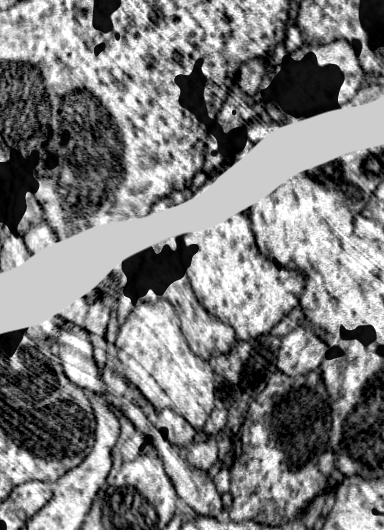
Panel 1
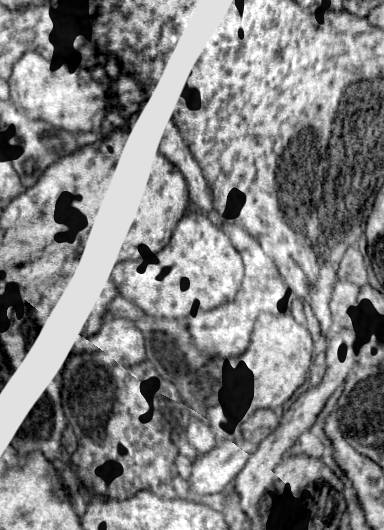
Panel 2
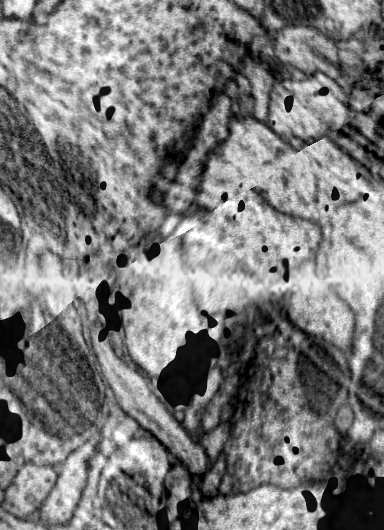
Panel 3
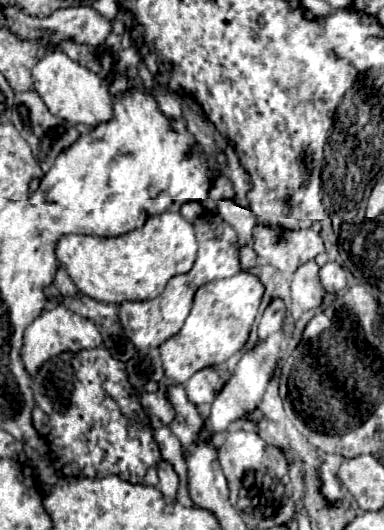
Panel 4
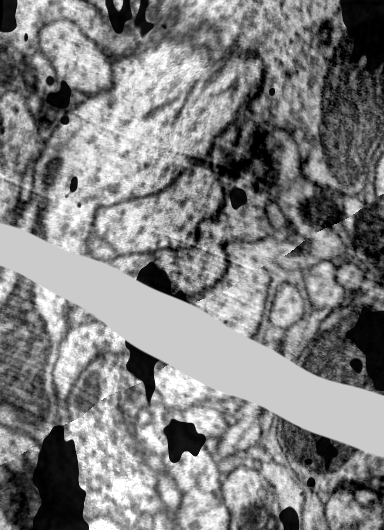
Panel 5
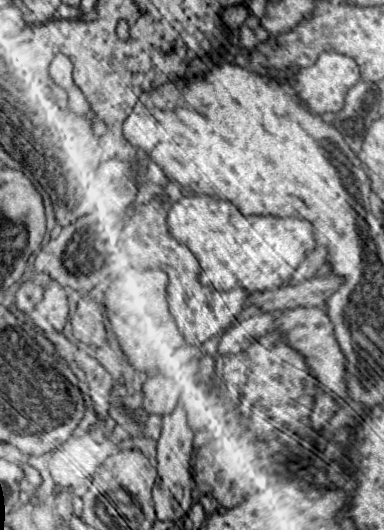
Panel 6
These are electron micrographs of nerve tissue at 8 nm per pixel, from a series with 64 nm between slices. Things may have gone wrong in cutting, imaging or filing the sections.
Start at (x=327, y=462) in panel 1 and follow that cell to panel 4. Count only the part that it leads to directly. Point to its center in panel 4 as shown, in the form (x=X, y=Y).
(x=40, y=421)

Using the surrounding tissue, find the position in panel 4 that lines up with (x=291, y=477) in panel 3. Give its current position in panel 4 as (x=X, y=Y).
(x=90, y=475)

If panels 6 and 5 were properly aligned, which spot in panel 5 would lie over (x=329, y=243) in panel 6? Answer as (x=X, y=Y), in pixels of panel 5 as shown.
(x=76, y=231)

